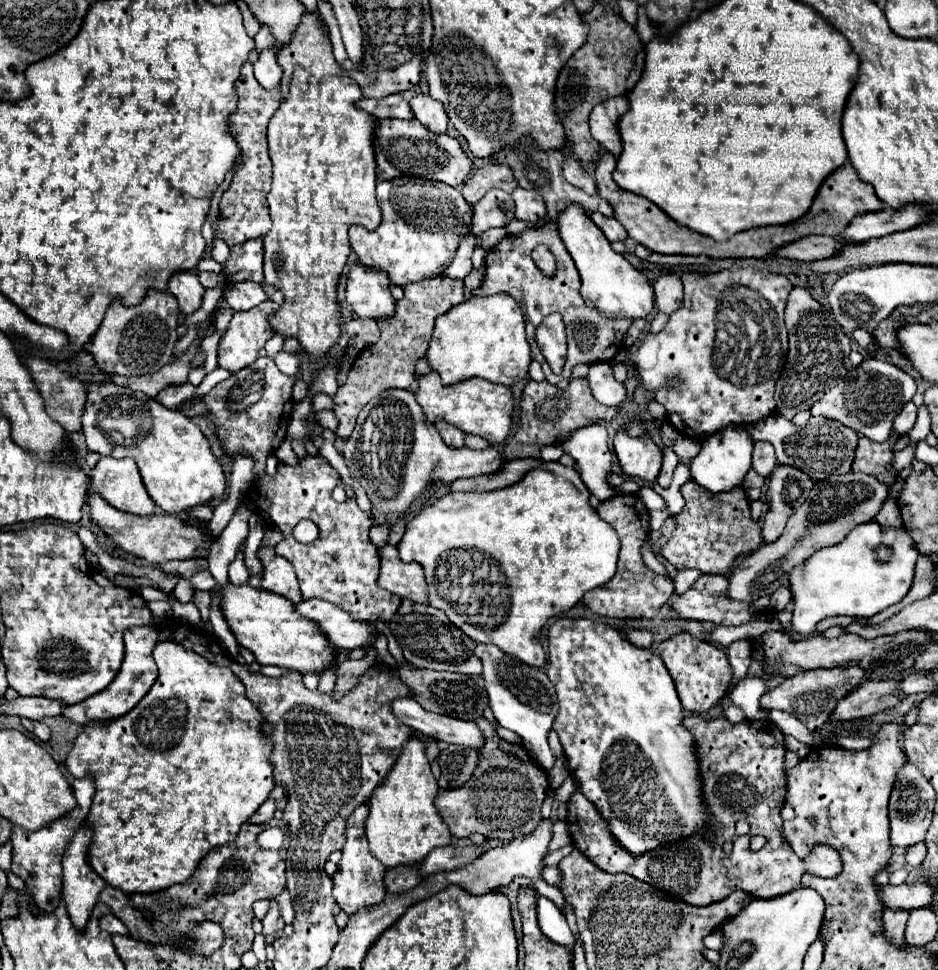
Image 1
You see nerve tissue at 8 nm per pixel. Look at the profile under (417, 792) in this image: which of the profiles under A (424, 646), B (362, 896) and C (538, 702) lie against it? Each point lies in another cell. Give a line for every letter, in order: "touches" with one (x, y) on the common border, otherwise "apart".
A: apart
B: touches (367, 840)
C: apart

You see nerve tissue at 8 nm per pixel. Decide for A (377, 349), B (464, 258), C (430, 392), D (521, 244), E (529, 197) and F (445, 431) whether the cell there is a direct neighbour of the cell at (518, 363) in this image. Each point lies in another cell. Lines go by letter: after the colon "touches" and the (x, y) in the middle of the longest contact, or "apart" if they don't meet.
A: touches (434, 323)
B: apart
C: touches (468, 379)
D: touches (509, 295)
E: apart
F: apart

